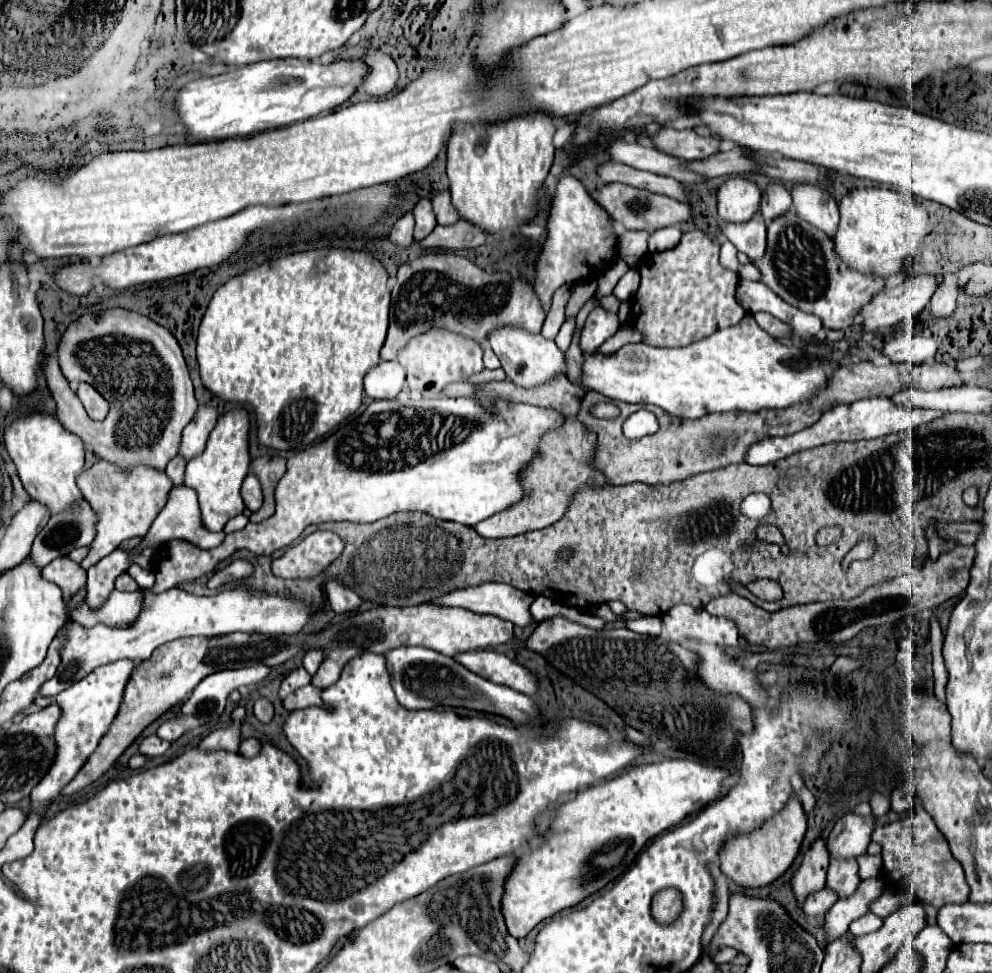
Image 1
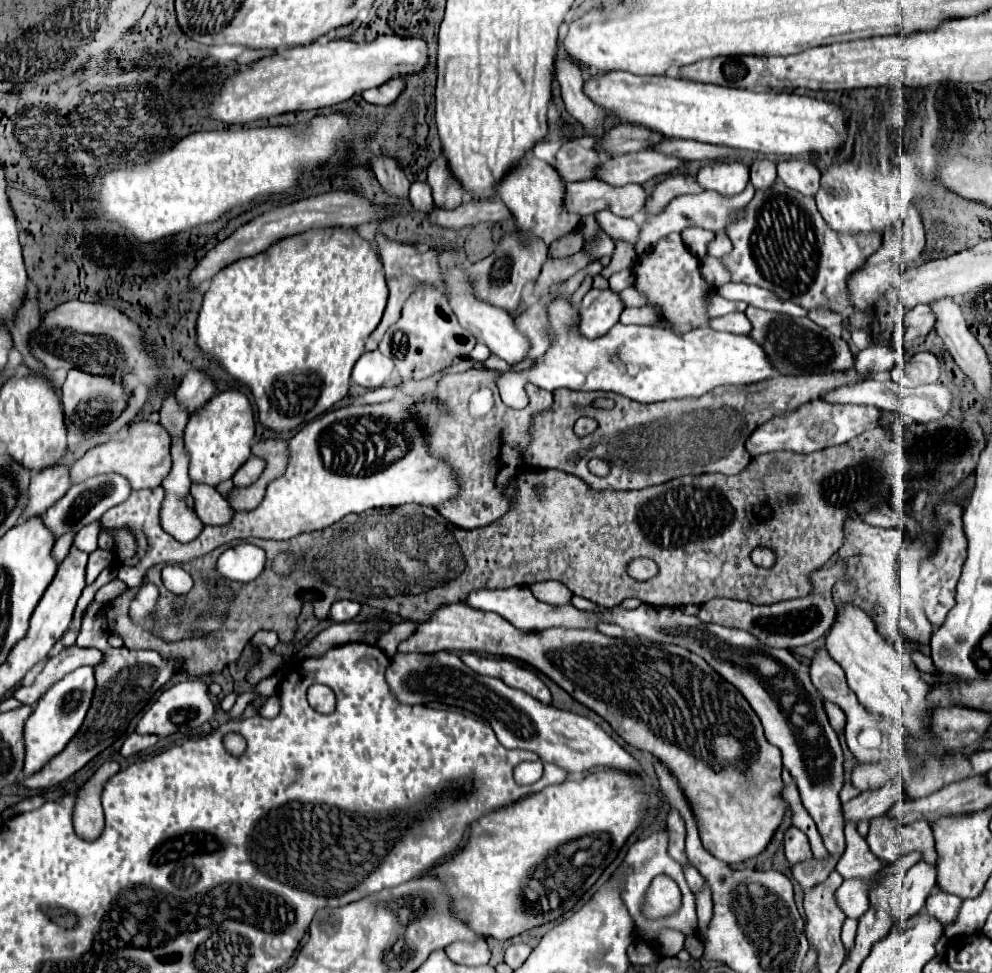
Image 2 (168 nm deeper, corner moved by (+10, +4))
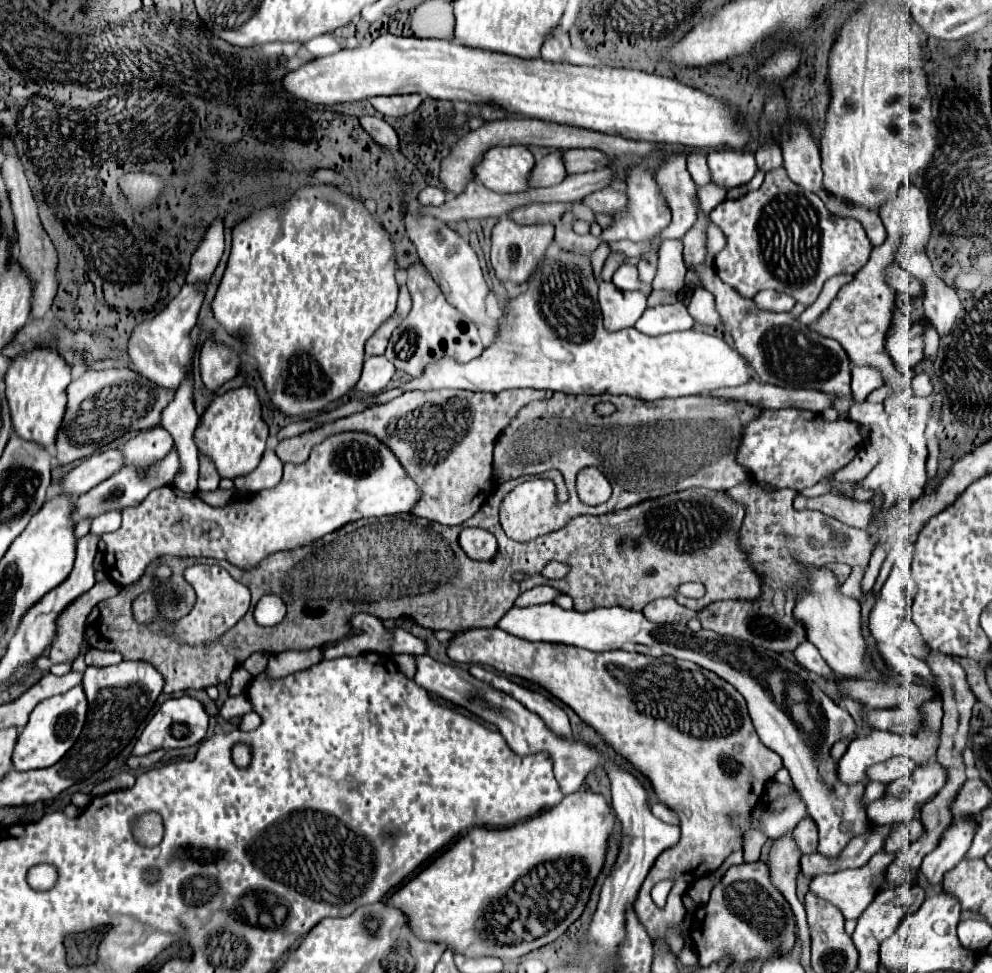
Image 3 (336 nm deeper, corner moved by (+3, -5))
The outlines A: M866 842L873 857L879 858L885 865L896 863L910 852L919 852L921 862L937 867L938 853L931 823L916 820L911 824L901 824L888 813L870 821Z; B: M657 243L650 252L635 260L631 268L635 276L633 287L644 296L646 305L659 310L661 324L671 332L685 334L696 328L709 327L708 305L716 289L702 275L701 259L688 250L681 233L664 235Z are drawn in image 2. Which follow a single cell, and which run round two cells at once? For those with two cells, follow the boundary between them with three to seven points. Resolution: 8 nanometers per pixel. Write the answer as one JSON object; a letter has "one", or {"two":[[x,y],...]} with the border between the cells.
{"A":"one","B":"one"}

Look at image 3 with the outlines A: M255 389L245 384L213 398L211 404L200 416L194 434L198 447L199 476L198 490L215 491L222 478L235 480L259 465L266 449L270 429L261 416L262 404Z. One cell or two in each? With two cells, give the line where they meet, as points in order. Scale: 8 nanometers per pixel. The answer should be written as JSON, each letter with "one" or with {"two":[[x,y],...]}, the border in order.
{"A":{"two":[[198,452],[203,452],[211,460],[221,478]]}}

